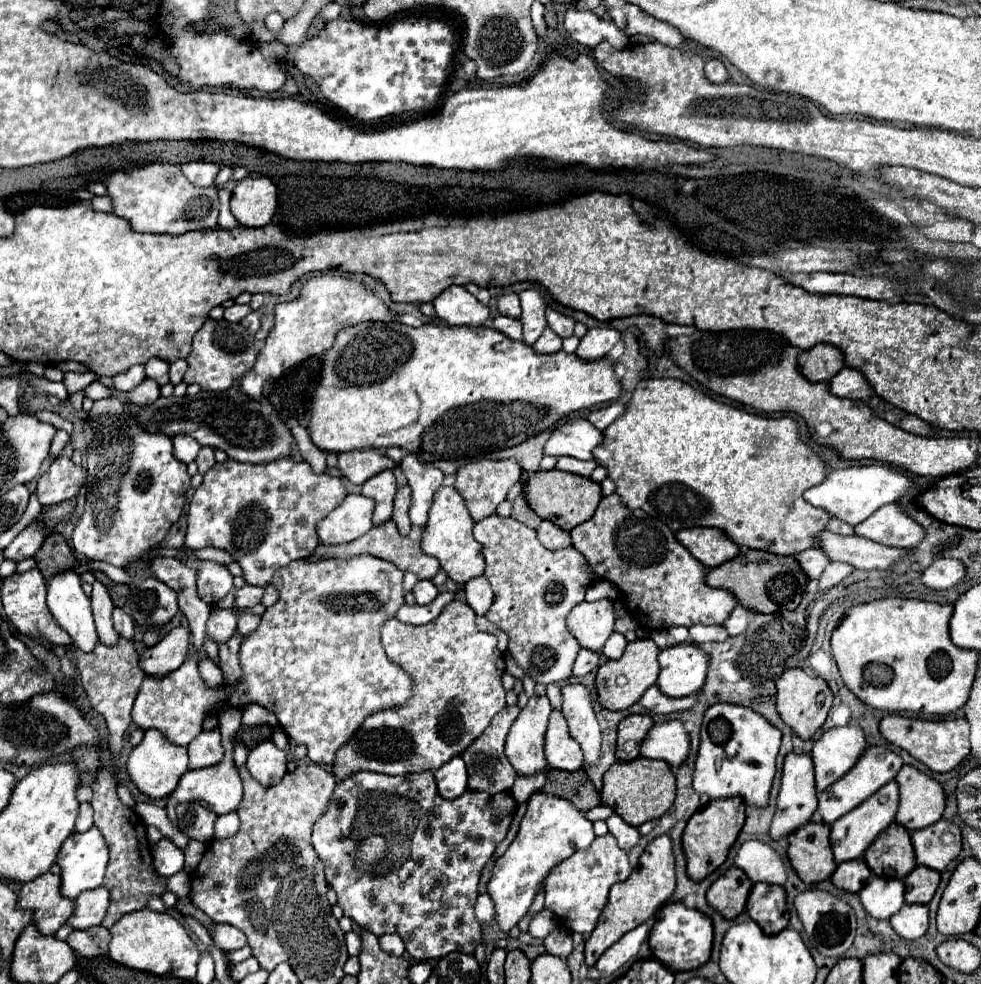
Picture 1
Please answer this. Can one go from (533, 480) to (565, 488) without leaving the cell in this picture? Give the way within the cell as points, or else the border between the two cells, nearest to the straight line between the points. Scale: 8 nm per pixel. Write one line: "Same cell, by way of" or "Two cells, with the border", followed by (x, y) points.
Same cell, by way of (549, 481)

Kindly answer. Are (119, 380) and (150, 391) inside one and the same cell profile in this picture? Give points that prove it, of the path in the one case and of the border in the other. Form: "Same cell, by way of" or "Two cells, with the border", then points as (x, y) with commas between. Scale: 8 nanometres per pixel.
Two cells, with the border (128, 393), (132, 392), (132, 389), (134, 389), (134, 387), (137, 387), (142, 381), (144, 381), (144, 379), (147, 378)

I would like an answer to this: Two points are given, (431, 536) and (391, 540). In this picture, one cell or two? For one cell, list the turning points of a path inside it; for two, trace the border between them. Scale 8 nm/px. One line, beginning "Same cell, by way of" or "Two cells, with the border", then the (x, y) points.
Two cells, with the border (423, 528), (420, 547), (424, 553), (438, 559), (441, 569)

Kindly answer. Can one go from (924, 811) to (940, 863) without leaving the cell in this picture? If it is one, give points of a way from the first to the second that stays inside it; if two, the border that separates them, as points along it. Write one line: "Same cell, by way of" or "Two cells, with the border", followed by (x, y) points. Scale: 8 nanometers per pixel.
Two cells, with the border (911, 832), (928, 827), (928, 825), (932, 825), (932, 823), (936, 823), (936, 821), (943, 818)

